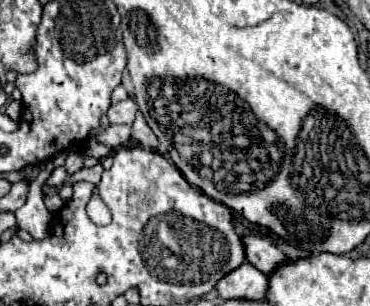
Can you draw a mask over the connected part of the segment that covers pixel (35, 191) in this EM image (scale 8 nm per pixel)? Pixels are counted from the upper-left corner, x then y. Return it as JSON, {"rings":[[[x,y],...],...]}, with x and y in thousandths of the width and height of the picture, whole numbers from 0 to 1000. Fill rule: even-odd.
{"rings":[[[141,526],[114,533],[114,539],[103,539],[103,552],[108,552],[108,565],[81,598],[76,650],[70,650],[65,676],[54,676],[43,690],[43,716],[49,716],[49,742],[81,755],[92,781],[119,781],[135,761],[141,703],[135,703],[135,690],[124,683],[124,670],[114,657],[114,598],[141,572],[146,533]]]}

